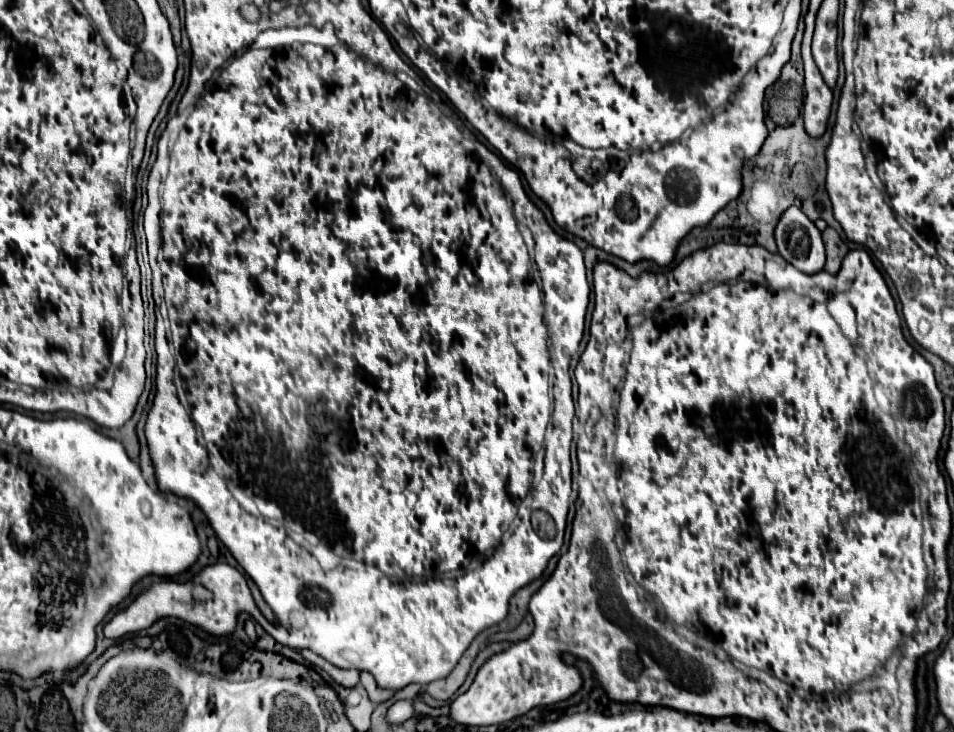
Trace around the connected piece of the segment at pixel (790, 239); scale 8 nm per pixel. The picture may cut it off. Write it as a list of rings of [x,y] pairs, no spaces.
[[[795,206],[783,212],[775,240],[779,254],[803,274],[817,274],[825,266],[825,248],[817,226]]]

